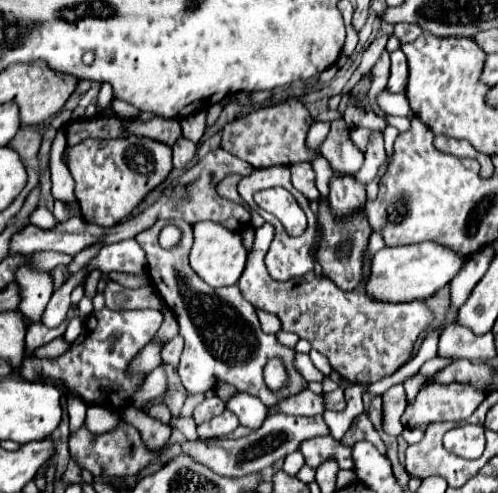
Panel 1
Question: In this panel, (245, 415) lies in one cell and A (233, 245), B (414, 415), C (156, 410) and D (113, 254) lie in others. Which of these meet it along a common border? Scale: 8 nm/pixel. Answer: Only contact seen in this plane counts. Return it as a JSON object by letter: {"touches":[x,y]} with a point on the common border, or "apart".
{"A":"apart","B":"apart","C":"apart","D":"apart"}

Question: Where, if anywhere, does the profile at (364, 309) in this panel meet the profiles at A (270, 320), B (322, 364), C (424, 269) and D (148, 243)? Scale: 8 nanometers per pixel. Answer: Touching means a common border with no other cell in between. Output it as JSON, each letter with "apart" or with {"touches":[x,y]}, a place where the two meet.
{"A":{"touches":[272,313]},"B":{"touches":[325,356]},"C":{"touches":[388,300]},"D":{"touches":[245,297]}}

